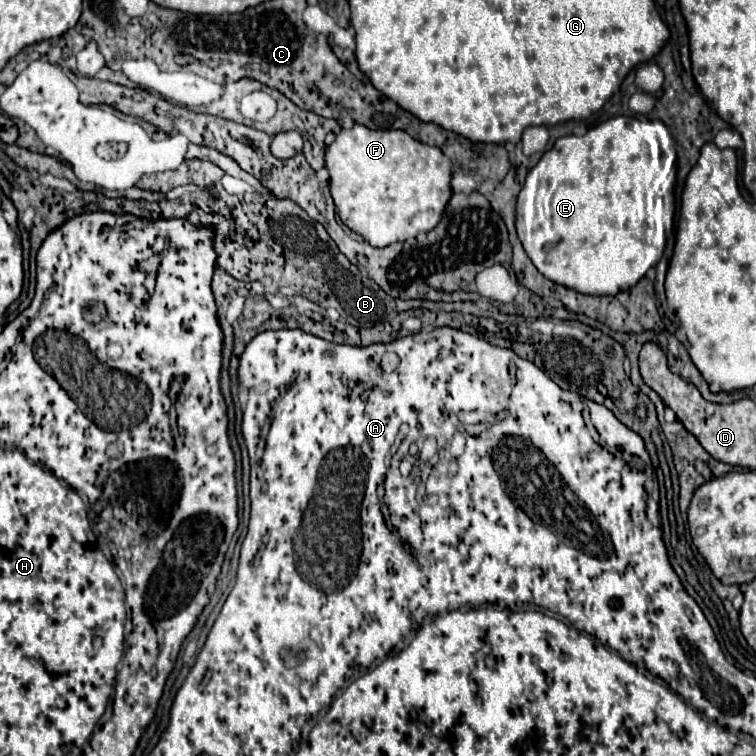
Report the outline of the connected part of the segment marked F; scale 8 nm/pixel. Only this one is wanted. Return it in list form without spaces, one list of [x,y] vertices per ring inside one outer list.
[[[358,122],[352,128],[342,128],[326,148],[326,168],[330,172],[330,192],[340,220],[378,248],[414,238],[418,232],[432,230],[440,222],[452,194],[450,158],[444,156],[438,146],[422,144],[404,130],[370,130]]]

